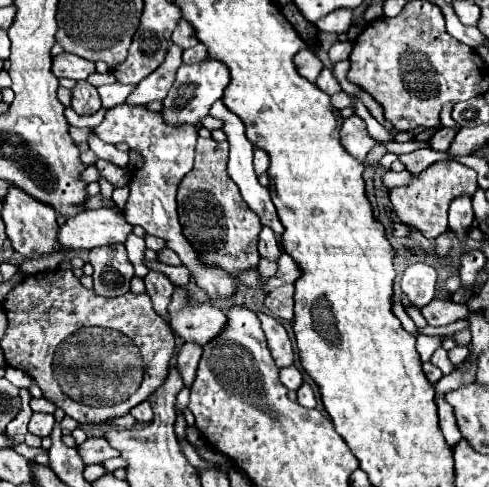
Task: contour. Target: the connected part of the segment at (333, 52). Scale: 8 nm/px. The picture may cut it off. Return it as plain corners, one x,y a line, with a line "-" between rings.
335,42
333,48
329,50
329,60
331,60
331,64
337,64
337,62
341,62
341,60
347,60
349,54
351,54
351,48
353,48
351,42

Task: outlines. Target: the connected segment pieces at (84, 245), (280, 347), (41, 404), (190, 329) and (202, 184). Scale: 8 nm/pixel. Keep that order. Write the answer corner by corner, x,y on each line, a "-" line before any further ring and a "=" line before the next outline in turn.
109,208
83,210
59,228
57,240
67,250
91,250
95,246
125,242
131,230
133,226
=
257,312
257,318
259,318
261,328
265,332
265,338
267,338
269,350
275,358
275,364
279,368
291,366
293,364
293,346
291,346
291,340
289,340
285,328
281,326
281,322
269,314
263,314
263,312
=
33,398
31,400
31,410
33,412
49,412
49,414
53,414
55,412
55,404
45,400
45,398
=
175,288
169,304
169,324
173,332
185,342
207,344
225,326
225,316
209,302
191,304
189,292
=
197,138
195,166
179,184
177,206
183,232
193,248
201,254
201,258
207,264
219,264
229,274
237,274
241,270
255,268
259,262
257,236
261,232
261,222
255,212
251,212
247,204
243,204
239,188
235,188
235,182
227,176
227,156
227,142

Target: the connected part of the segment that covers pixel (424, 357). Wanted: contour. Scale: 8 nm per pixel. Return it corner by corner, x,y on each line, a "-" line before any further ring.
417,336
417,352
421,356
421,362
427,362
435,348
441,346
441,336

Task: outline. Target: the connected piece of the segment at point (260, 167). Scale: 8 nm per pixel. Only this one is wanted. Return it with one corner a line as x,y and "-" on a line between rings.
255,148
253,166
255,166
255,172
257,172
257,176
261,176
261,174
263,174
263,172
269,168
269,156
267,156
267,152
263,152
261,148

